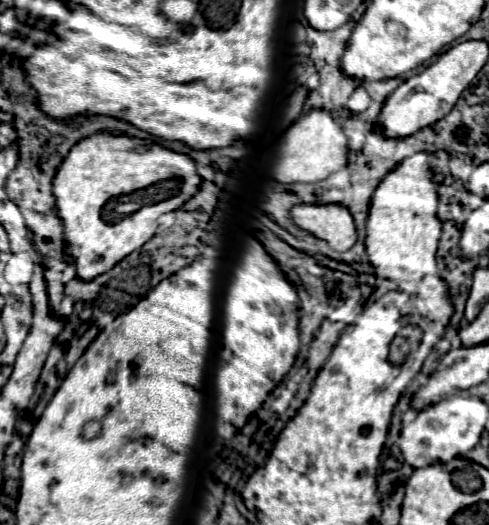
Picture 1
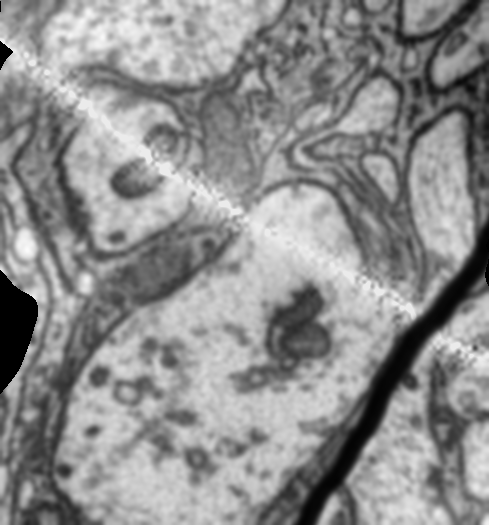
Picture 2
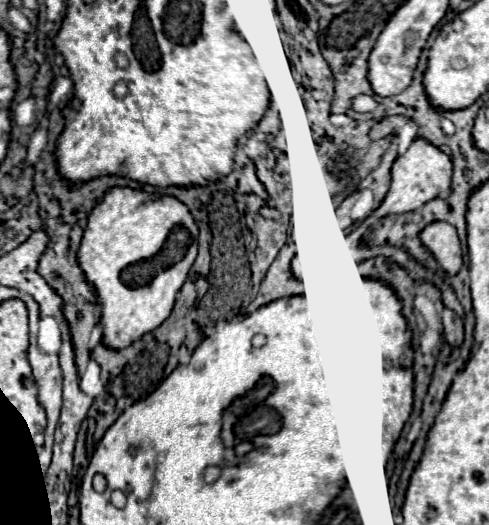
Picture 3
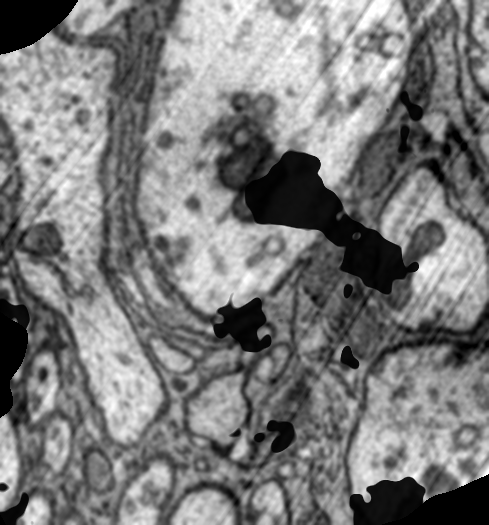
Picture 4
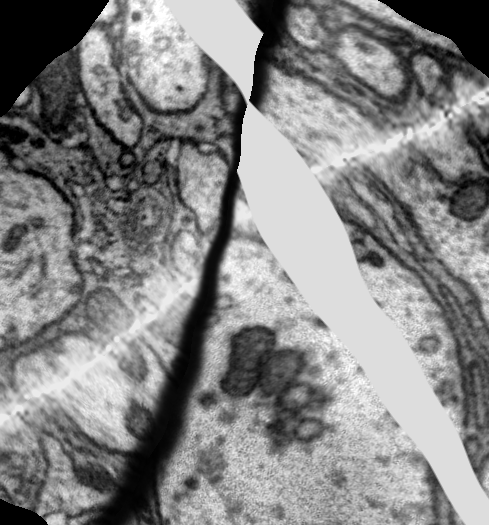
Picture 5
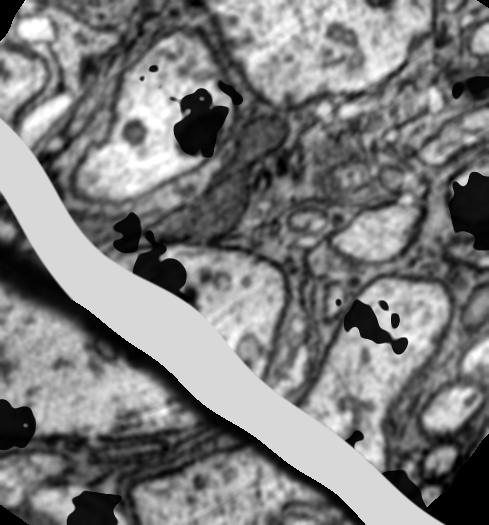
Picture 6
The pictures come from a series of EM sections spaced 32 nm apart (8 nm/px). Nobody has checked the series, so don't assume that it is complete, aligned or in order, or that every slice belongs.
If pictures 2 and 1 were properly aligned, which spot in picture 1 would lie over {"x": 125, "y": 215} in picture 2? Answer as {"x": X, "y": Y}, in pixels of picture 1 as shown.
{"x": 107, "y": 238}

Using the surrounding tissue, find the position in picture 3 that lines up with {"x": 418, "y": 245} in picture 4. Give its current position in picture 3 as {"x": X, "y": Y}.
{"x": 147, "y": 269}

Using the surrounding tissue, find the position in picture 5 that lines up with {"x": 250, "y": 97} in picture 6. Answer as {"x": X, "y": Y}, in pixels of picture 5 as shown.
{"x": 65, "y": 317}

